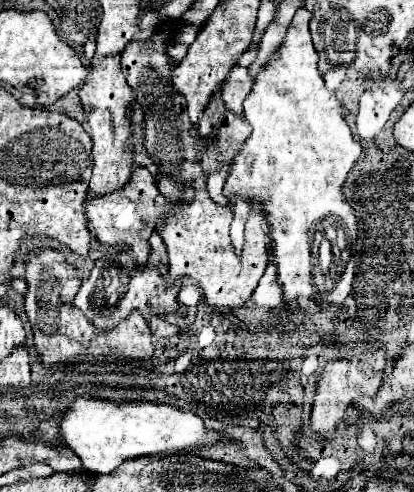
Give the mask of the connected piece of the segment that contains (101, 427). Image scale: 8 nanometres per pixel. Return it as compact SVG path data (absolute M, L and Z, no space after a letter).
M75 398L71 410L59 418L59 428L65 436L65 444L83 460L83 468L93 474L109 474L129 458L189 452L221 438L219 432L207 430L203 420L189 410L179 410L169 404L115 404L95 398Z

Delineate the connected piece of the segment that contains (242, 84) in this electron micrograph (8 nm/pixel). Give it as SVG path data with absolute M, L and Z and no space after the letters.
M233 68L229 80L225 82L225 88L221 88L221 100L225 108L237 116L243 116L243 100L249 96L253 88L253 82L249 78L247 68Z

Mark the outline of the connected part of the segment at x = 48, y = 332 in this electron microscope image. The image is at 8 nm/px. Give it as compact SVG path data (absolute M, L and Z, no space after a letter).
M45 248L29 254L25 264L27 274L27 296L25 296L25 312L29 316L35 350L41 356L45 366L65 362L65 364L97 364L97 362L115 362L115 360L149 360L153 358L153 334L147 326L145 316L133 312L127 320L123 320L113 332L97 332L85 316L73 308L73 298L81 286L77 278L79 270L65 262L65 256L57 250Z

